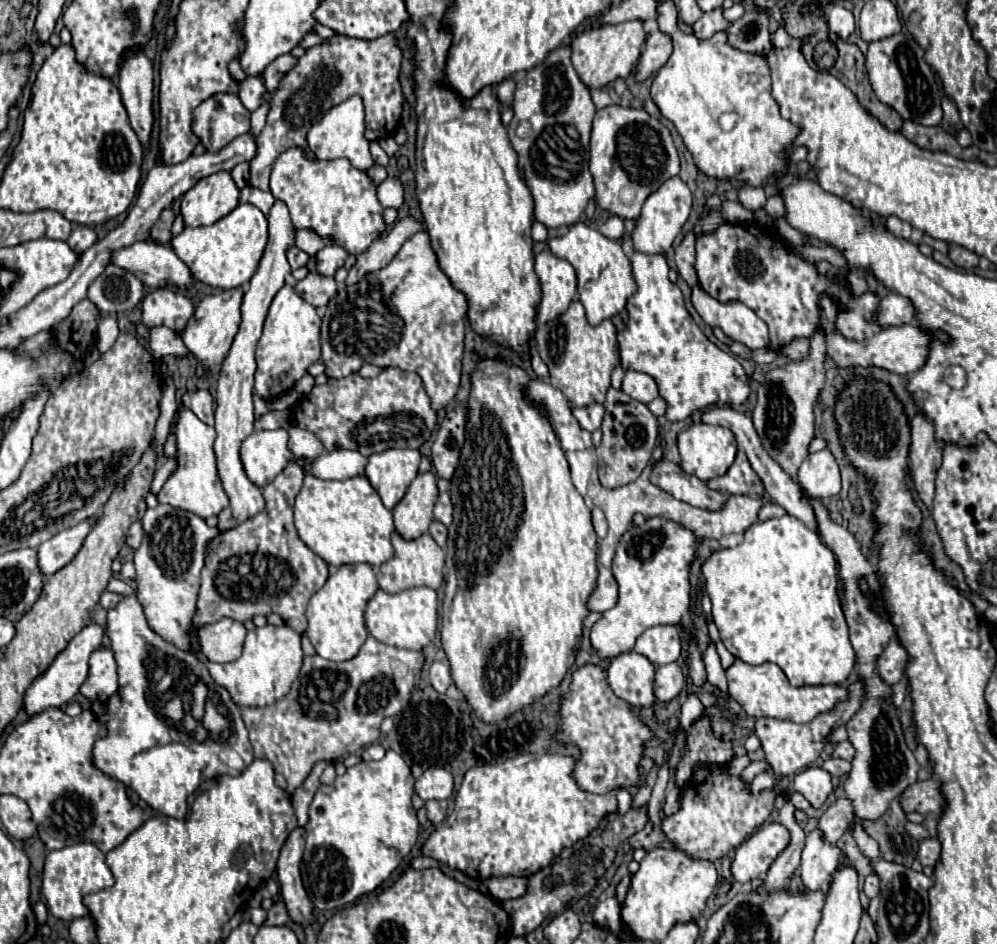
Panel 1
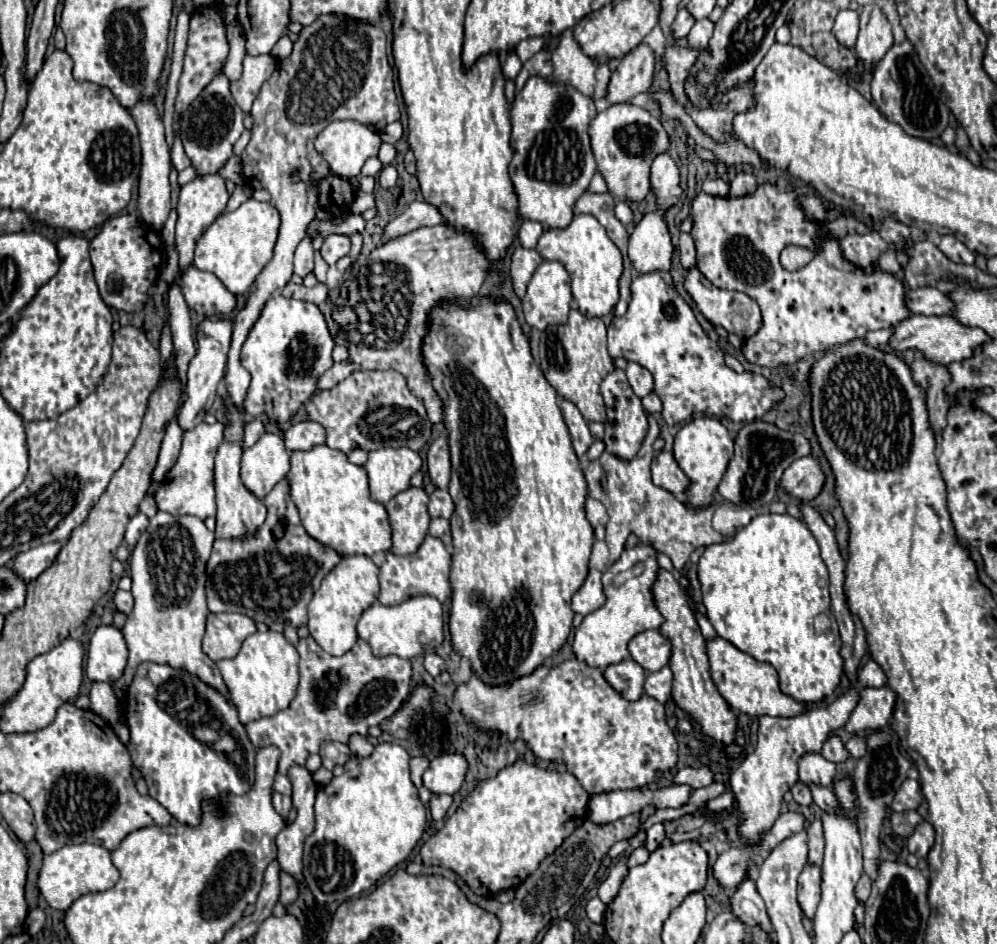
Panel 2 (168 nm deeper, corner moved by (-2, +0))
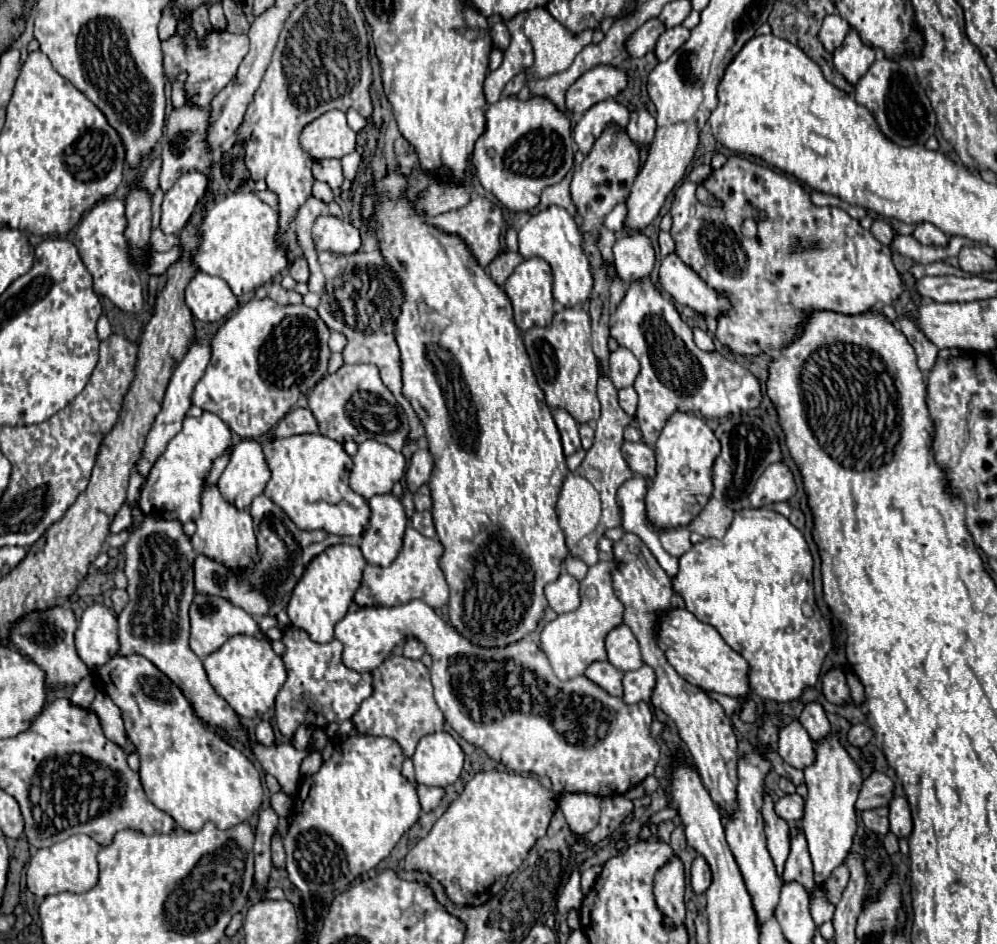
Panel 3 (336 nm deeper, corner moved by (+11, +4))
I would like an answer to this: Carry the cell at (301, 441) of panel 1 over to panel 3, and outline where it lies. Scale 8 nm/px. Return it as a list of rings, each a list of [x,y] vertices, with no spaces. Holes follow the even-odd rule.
[[[293,408],[287,412],[287,416],[275,426],[273,434],[283,436],[295,436],[295,434],[307,434],[307,432],[319,432],[317,420],[309,408]]]

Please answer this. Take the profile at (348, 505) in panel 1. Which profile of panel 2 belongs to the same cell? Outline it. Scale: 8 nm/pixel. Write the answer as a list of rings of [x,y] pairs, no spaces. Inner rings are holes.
[[[326,444],[308,452],[290,454],[290,498],[300,512],[302,526],[320,544],[336,550],[340,556],[374,556],[392,548],[392,526],[386,508],[372,500],[368,476],[362,466],[350,464],[346,454]]]

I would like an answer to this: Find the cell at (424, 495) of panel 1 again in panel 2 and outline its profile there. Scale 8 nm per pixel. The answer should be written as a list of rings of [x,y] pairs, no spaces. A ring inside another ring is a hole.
[[[408,488],[386,504],[392,524],[392,552],[412,554],[428,534],[428,494],[424,488]]]

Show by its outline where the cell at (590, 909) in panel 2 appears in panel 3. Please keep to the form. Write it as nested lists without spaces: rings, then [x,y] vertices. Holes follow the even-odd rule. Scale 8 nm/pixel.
[[[575,870],[571,874],[571,878],[567,880],[559,900],[557,900],[557,912],[559,914],[565,914],[569,912],[571,908],[579,908],[583,902],[583,892],[581,892],[581,886],[579,886],[579,872]]]

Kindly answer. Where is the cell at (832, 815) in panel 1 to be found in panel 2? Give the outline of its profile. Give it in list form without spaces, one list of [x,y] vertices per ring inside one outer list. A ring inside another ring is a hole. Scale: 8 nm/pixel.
[[[816,818],[810,828],[808,828],[808,846],[810,846],[810,854],[808,854],[808,862],[810,864],[822,864],[822,856],[824,856],[824,828],[820,818]]]

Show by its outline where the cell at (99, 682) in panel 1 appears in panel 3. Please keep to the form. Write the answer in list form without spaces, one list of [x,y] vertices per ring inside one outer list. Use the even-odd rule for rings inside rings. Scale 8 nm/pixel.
[[[91,604],[79,620],[75,646],[91,670],[107,664],[119,650],[117,614],[105,604]]]

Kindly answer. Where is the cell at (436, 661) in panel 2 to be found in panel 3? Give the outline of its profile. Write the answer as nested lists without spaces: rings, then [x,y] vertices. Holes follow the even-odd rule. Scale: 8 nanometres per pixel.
[[[411,636],[405,638],[405,642],[403,642],[403,656],[419,660],[423,656],[423,652],[425,652],[425,646],[417,638],[411,638]]]

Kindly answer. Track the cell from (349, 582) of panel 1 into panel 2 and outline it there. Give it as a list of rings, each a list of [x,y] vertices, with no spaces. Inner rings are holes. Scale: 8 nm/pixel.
[[[344,556],[340,564],[322,580],[320,590],[308,604],[308,630],[322,650],[344,656],[358,640],[356,622],[360,614],[378,598],[378,566],[368,556]]]

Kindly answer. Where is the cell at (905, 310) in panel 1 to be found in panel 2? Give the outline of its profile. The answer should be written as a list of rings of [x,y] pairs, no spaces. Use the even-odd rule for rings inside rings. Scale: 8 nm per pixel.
[[[924,286],[916,290],[906,292],[906,306],[912,314],[924,314],[924,316],[942,316],[952,314],[952,300],[940,292],[938,288]]]

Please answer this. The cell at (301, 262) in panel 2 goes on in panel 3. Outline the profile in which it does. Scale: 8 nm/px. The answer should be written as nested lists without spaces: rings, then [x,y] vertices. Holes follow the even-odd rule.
[[[299,258],[291,264],[289,268],[289,274],[293,276],[295,282],[307,282],[309,280],[309,266],[307,266],[307,260],[305,258]]]

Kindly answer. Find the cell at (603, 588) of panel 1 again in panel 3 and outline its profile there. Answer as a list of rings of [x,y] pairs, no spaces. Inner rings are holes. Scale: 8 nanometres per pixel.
[[[561,574],[555,582],[545,586],[549,608],[557,614],[573,612],[579,606],[579,582],[571,574]]]

